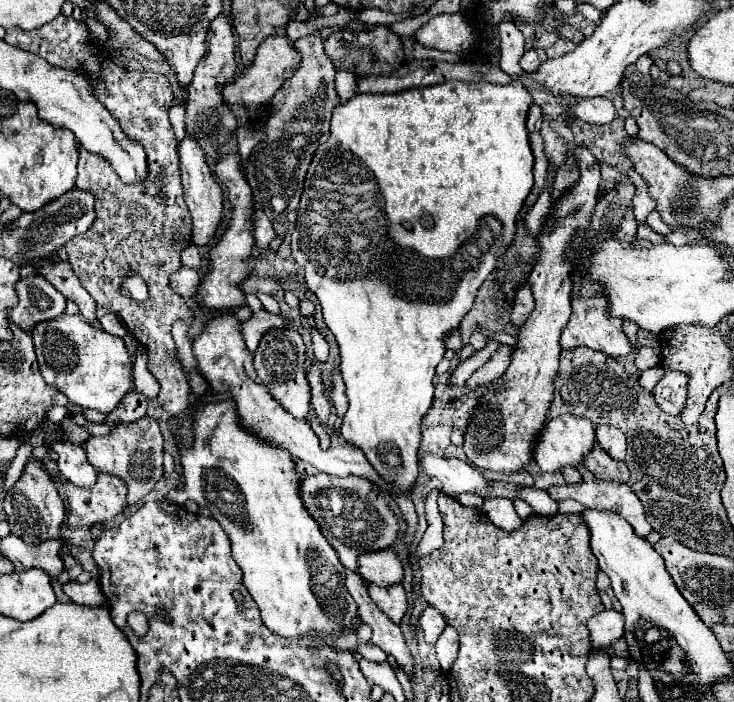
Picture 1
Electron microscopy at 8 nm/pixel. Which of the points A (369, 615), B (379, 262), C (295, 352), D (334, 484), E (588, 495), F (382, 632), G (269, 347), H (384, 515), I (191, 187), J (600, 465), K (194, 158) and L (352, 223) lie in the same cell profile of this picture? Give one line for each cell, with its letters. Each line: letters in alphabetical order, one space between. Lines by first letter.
A F
B L
C G
D H
E
I K
J

